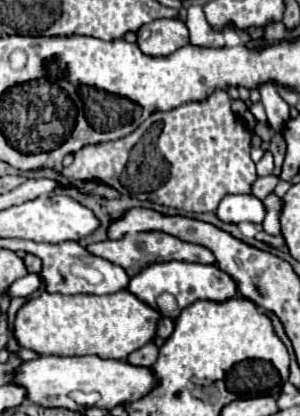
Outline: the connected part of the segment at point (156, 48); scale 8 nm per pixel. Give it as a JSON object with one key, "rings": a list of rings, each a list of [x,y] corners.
{"rings":[[[154,20],[148,40],[140,40],[140,50],[148,56],[168,56],[188,44],[188,28],[182,20]]]}

